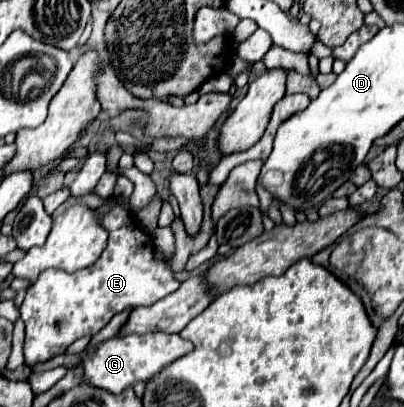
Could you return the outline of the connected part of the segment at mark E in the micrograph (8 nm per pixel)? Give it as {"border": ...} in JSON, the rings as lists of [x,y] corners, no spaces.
{"border":[[[109,206],[109,212],[103,216],[103,226],[109,230],[109,242],[107,250],[99,256],[99,260],[83,270],[77,270],[73,274],[65,270],[45,270],[33,286],[29,286],[25,300],[21,304],[21,320],[25,322],[25,364],[33,368],[37,362],[47,362],[49,358],[63,354],[77,338],[83,336],[95,336],[115,314],[127,310],[127,308],[139,308],[139,306],[151,306],[157,300],[165,298],[167,294],[175,292],[179,288],[179,280],[175,280],[173,270],[165,266],[163,260],[155,256],[153,240],[147,232],[143,232],[129,216],[127,210],[121,206]]]}

